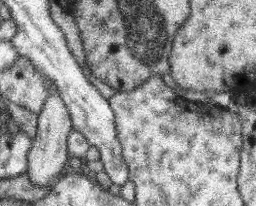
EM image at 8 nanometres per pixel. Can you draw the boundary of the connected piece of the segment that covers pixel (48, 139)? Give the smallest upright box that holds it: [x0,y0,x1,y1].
[26,77,73,187]

